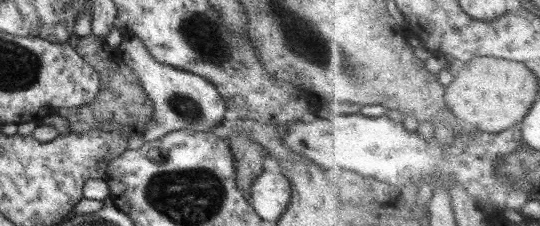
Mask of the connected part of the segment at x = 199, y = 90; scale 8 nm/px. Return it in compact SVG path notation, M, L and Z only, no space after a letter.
M123 29L119 49L120 53L123 53L123 61L139 78L140 85L154 105L152 123L147 123L142 135L144 141L157 140L162 135L178 129L207 132L225 119L226 103L215 85L204 77L159 63L129 29Z

